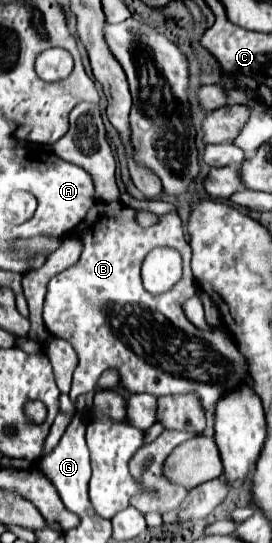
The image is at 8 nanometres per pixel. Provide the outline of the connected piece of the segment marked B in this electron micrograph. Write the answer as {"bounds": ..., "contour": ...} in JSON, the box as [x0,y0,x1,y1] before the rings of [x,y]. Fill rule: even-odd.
{"bounds":[43,202,251,408],"contour":[[[113,202],[113,206],[99,206],[99,208],[95,206],[93,210],[89,210],[89,214],[73,232],[77,232],[77,236],[85,240],[85,250],[81,252],[81,258],[75,266],[63,270],[49,282],[43,308],[43,320],[49,332],[57,338],[69,340],[79,356],[79,364],[73,374],[73,386],[69,392],[73,404],[77,402],[79,394],[87,394],[97,388],[97,380],[107,368],[117,368],[121,372],[121,384],[135,394],[147,392],[153,396],[167,396],[167,394],[193,392],[203,404],[203,408],[215,408],[223,396],[239,390],[241,386],[251,384],[249,364],[245,356],[237,350],[235,342],[227,338],[219,328],[199,330],[197,326],[191,324],[191,320],[183,312],[185,300],[189,300],[197,292],[195,290],[197,282],[191,272],[193,252],[189,242],[185,242],[183,224],[177,214],[165,214],[159,218],[157,226],[141,228],[135,222],[135,214],[129,206]],[[155,246],[175,248],[183,256],[183,278],[175,284],[173,290],[159,296],[149,294],[143,288],[139,276],[143,258]]]}

